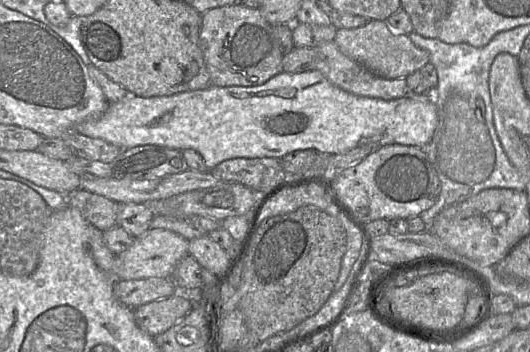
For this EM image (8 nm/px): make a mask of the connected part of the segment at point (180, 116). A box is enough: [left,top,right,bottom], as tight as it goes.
[76,69,438,170]

